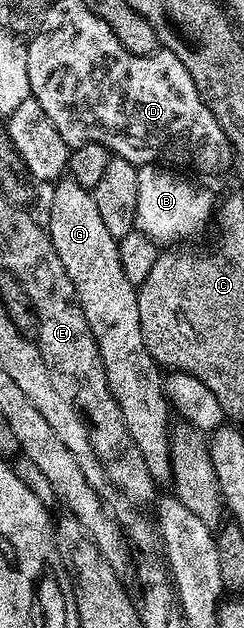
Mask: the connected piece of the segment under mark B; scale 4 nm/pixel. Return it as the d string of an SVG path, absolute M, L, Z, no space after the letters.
M157 163L143 164L138 168L136 178L136 218L138 219L137 231L143 232L151 240L162 246L178 246L183 242L190 242L193 236L198 235L206 226L211 223L212 213L216 208L216 199L206 188L197 188L190 180L185 180L177 171L166 166L159 166Z

